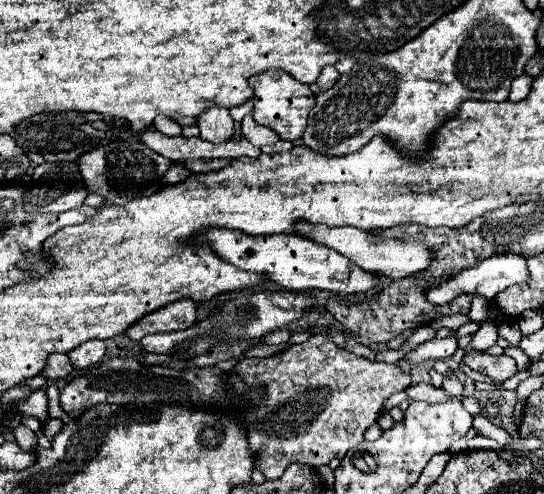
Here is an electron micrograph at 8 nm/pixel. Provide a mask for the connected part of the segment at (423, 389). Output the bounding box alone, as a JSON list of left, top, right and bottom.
[405,382,451,402]

